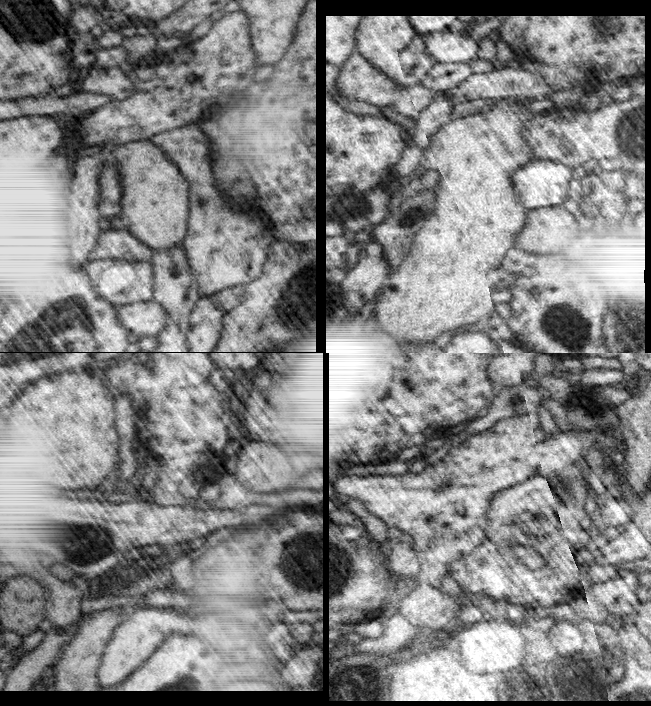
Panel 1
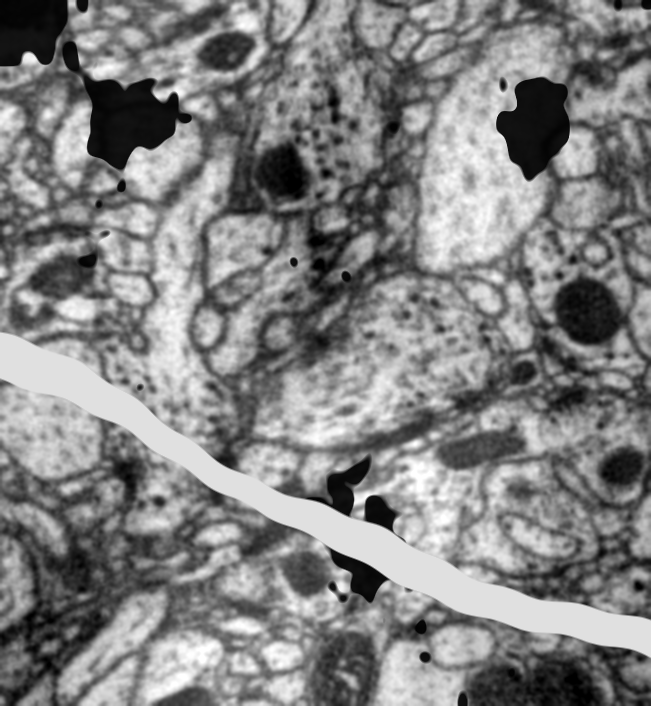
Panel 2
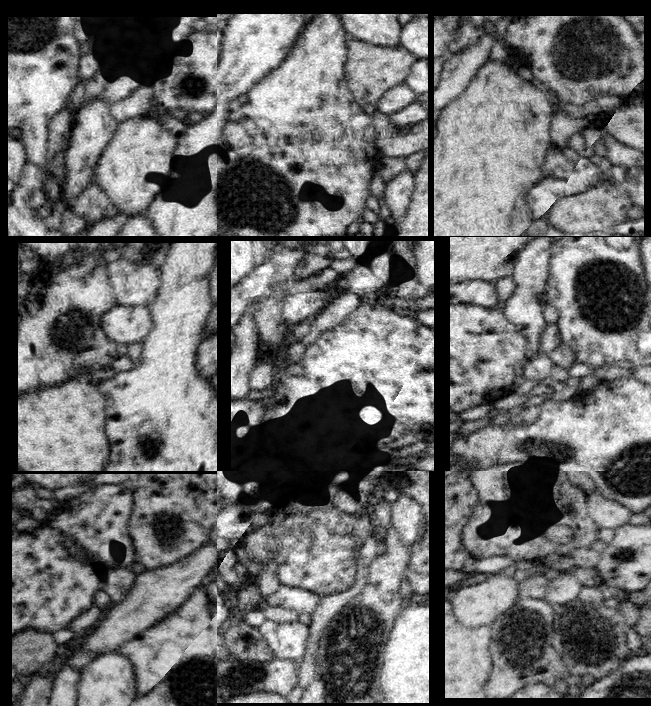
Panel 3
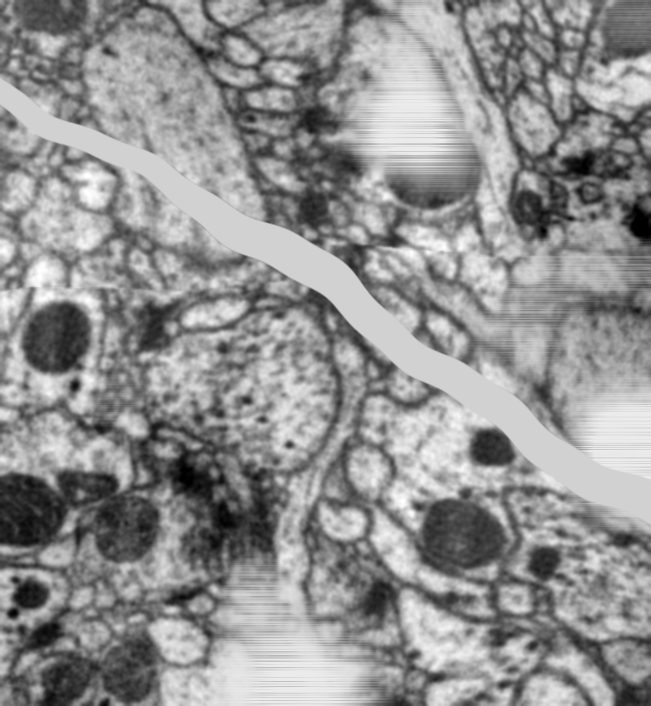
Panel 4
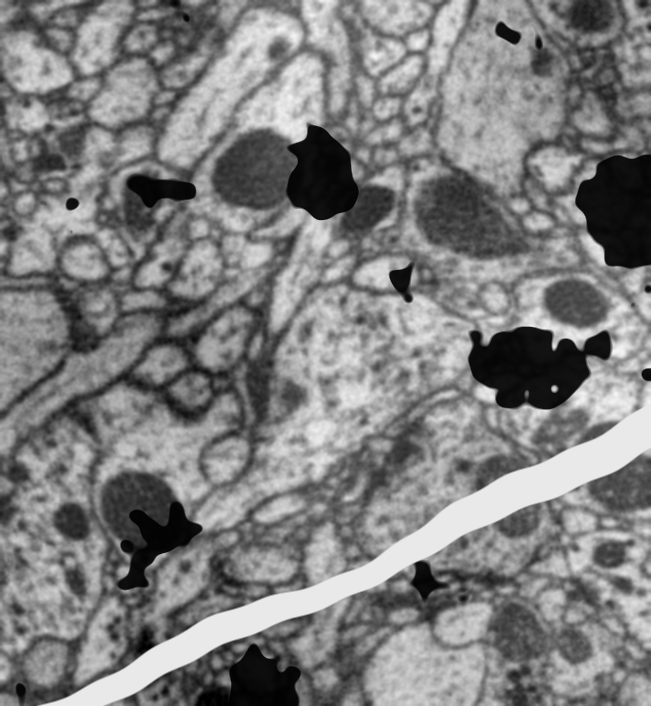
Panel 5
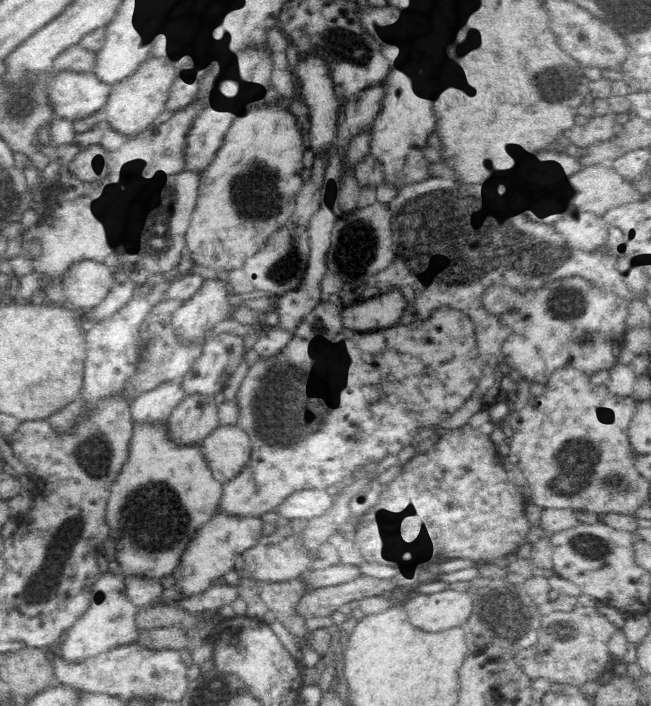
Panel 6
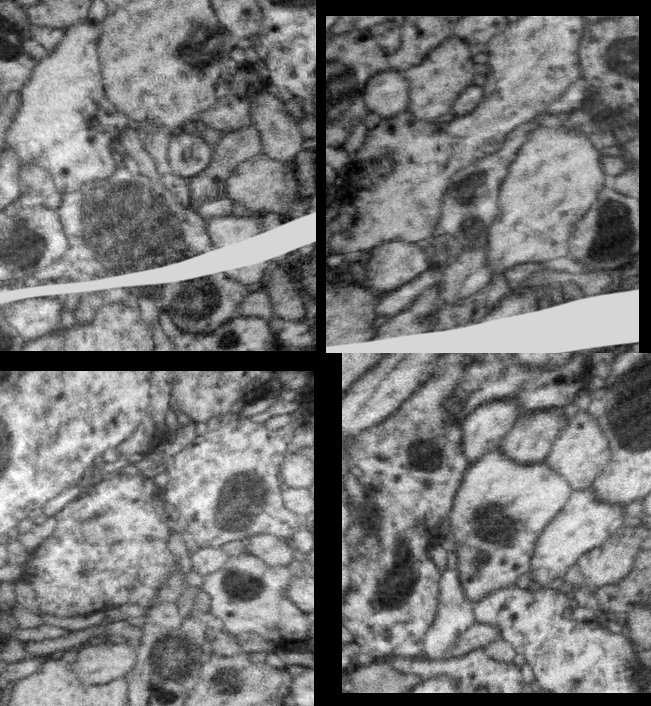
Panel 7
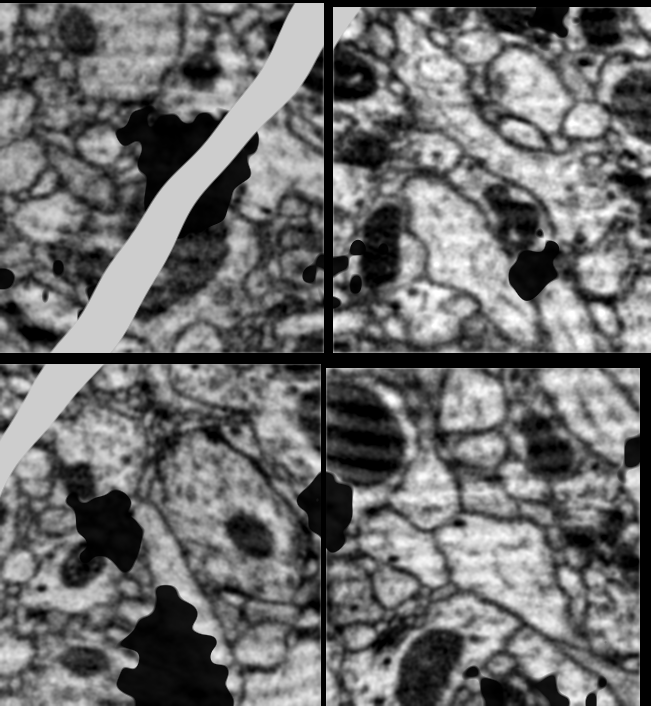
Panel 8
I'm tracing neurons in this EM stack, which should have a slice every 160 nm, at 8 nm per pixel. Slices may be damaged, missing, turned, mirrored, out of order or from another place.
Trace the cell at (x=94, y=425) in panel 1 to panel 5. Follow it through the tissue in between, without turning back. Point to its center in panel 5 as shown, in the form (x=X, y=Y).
(x=1, y=344)

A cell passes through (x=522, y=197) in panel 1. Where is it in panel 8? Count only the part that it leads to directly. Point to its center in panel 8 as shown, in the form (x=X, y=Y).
(x=100, y=143)

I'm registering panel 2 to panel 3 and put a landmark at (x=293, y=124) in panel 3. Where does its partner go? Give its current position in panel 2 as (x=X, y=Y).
(x=317, y=83)

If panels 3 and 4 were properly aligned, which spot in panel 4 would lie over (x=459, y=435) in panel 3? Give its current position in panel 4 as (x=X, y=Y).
(x=201, y=460)

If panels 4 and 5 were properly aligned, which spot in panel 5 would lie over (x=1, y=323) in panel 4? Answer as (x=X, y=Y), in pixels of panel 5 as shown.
(x=633, y=291)

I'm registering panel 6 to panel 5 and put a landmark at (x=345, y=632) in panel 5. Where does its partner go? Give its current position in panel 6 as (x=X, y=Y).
(x=339, y=614)

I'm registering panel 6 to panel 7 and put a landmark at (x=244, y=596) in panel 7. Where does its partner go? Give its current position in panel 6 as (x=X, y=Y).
(x=578, y=553)

